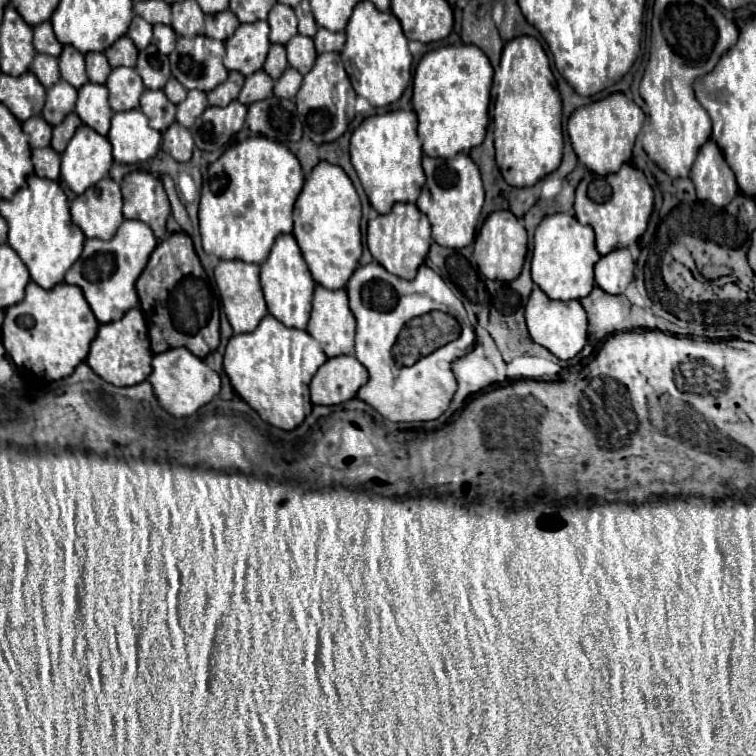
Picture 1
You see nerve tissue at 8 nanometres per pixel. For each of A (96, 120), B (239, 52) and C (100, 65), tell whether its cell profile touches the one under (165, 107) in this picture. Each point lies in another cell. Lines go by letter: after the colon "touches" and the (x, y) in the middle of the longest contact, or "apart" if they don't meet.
A: apart
B: apart
C: apart

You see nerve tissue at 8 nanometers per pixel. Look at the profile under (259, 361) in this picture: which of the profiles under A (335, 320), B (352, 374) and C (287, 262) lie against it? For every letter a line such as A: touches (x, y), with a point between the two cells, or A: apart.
A: touches (317, 343)
B: touches (310, 382)
C: touches (284, 324)

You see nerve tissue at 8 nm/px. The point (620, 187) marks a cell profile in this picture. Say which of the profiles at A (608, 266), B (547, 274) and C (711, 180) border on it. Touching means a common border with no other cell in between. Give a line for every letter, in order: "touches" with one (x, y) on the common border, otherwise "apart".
A: touches (614, 250)
B: touches (591, 228)
C: apart

